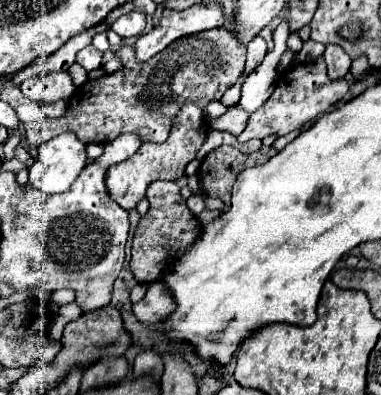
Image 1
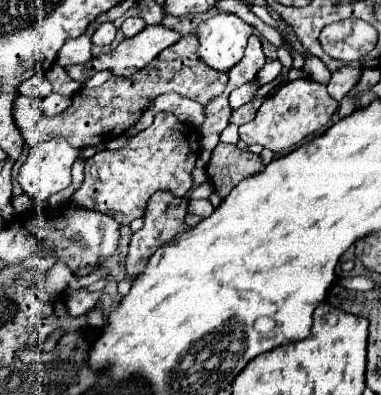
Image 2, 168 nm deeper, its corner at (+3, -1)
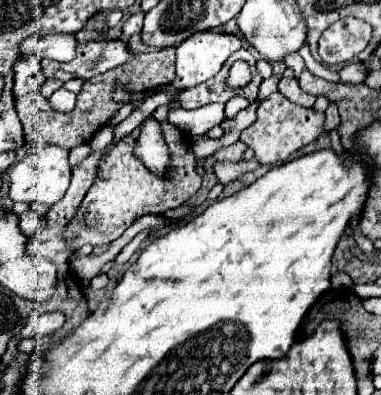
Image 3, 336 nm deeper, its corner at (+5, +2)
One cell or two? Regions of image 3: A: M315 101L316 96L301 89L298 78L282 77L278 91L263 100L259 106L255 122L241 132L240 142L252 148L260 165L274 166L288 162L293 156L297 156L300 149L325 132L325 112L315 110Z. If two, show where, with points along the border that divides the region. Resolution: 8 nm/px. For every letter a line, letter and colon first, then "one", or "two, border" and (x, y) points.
A: two, border (278, 91), (296, 103), (313, 107)

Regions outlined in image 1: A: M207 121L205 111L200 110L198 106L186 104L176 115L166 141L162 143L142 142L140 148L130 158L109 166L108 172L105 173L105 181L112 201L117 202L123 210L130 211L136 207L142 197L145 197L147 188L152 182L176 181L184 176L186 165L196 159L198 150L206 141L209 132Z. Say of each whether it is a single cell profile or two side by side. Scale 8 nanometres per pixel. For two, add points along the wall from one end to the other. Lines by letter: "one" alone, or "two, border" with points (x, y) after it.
A: one

